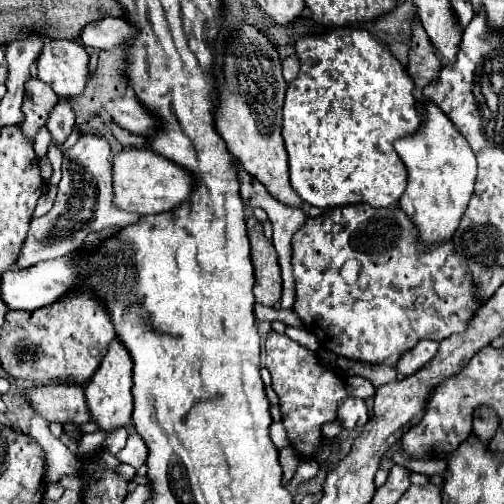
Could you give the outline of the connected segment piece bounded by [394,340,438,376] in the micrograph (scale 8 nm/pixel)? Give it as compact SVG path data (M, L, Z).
M432 340L418 342L412 350L400 356L400 362L396 362L394 370L402 376L412 376L416 374L416 370L424 368L436 356L436 352L438 352L438 342L432 342Z

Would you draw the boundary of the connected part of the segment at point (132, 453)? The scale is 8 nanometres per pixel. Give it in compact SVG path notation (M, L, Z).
M136 432L128 436L128 442L126 442L124 450L118 452L120 462L130 464L134 468L140 468L142 464L146 464L146 456L148 456L148 448L144 446L144 440Z

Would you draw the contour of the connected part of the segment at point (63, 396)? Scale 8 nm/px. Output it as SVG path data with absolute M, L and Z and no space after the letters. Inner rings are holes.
M38 384L28 392L28 398L34 410L44 416L48 422L74 422L86 424L92 422L84 398L84 386L62 384L62 386L44 386Z

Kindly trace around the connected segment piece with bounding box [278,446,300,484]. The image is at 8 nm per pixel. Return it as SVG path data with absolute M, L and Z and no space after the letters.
M290 446L280 450L280 458L278 460L280 460L280 466L282 466L282 484L284 484L284 480L288 482L292 478L292 474L294 474L294 470L296 470L300 460L298 460L298 454L292 452Z

